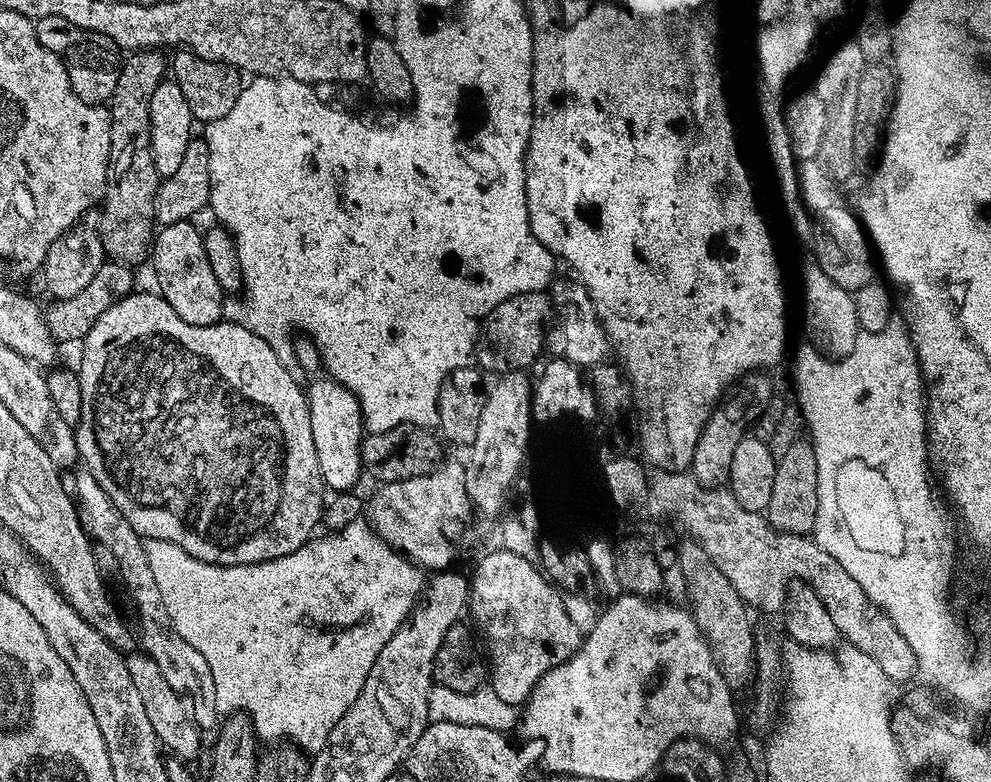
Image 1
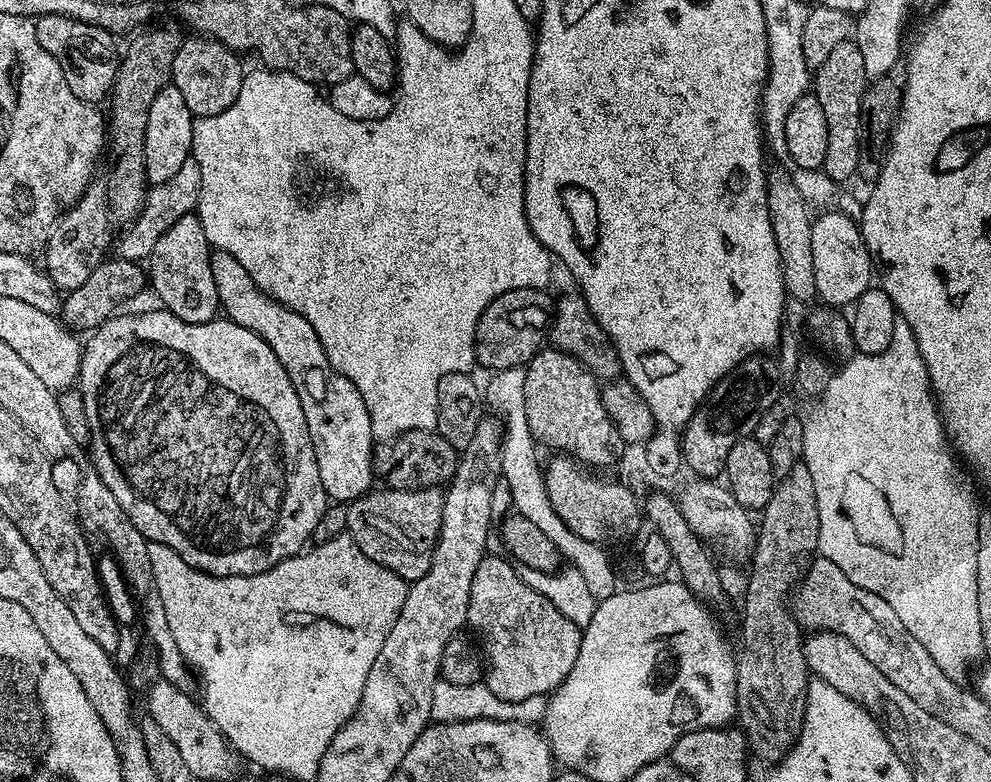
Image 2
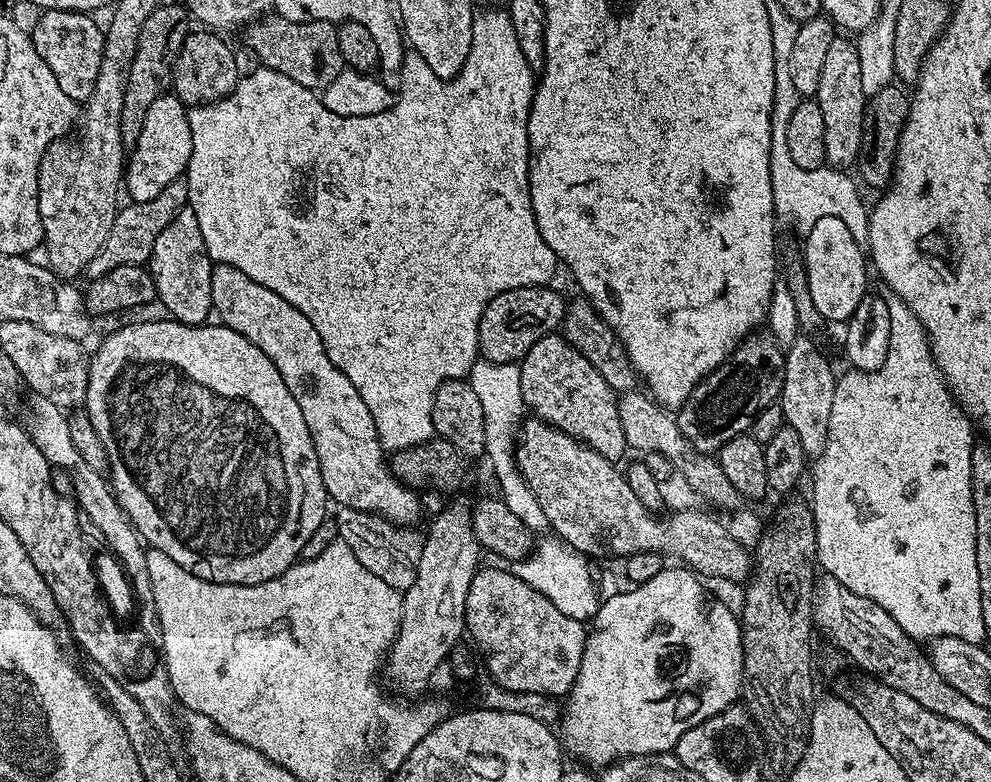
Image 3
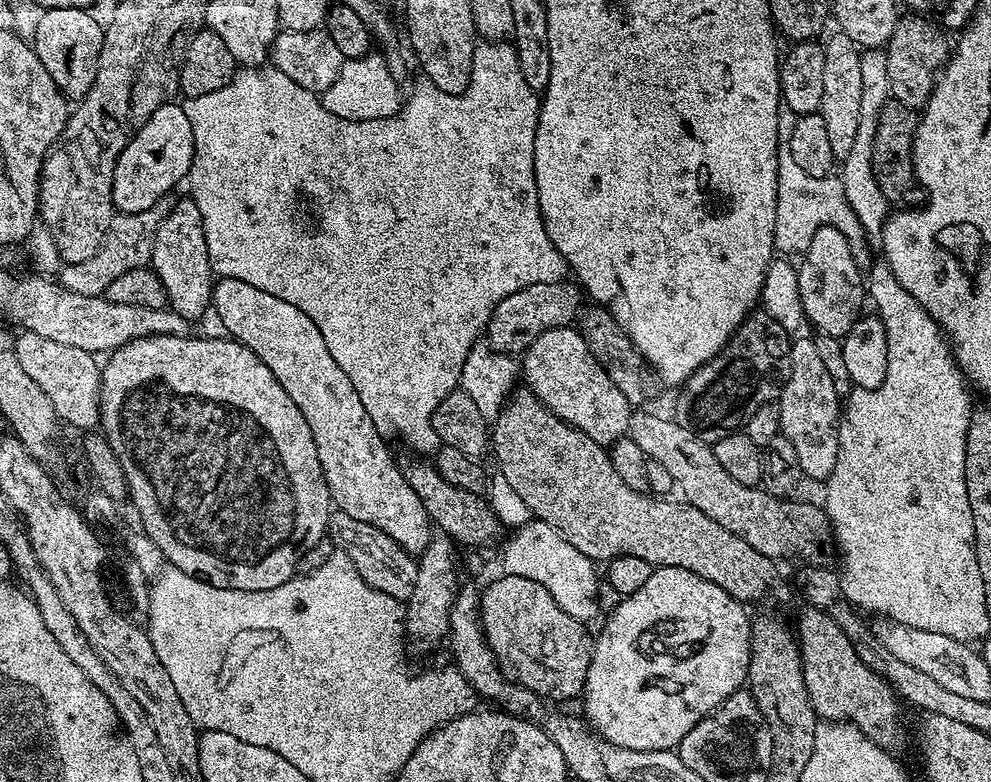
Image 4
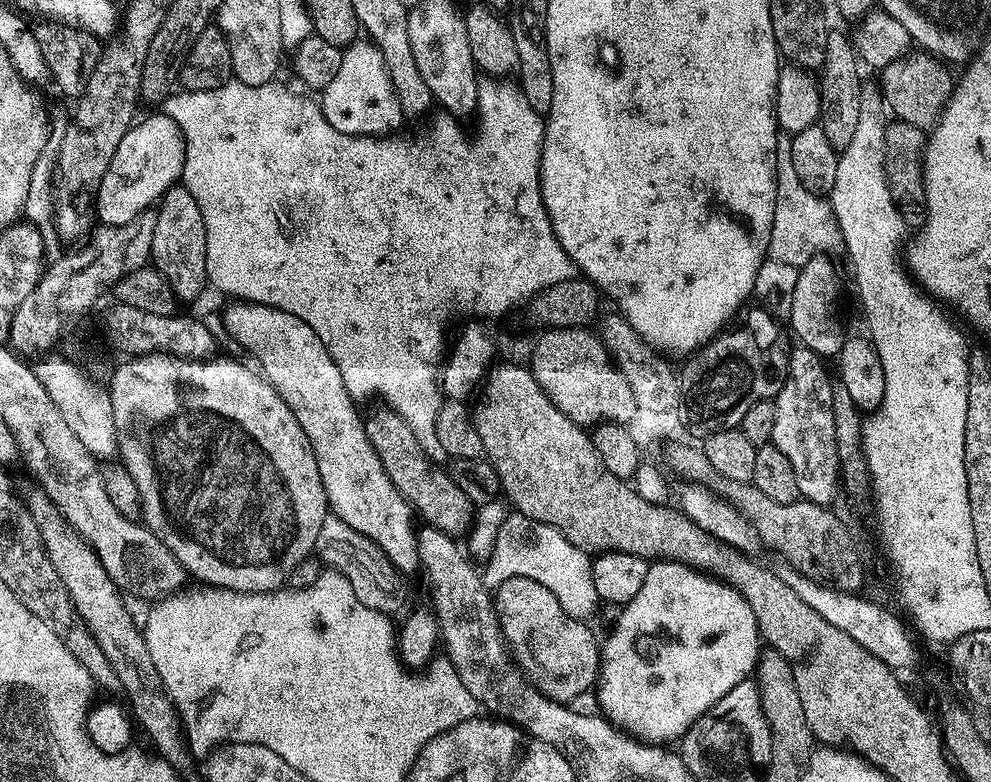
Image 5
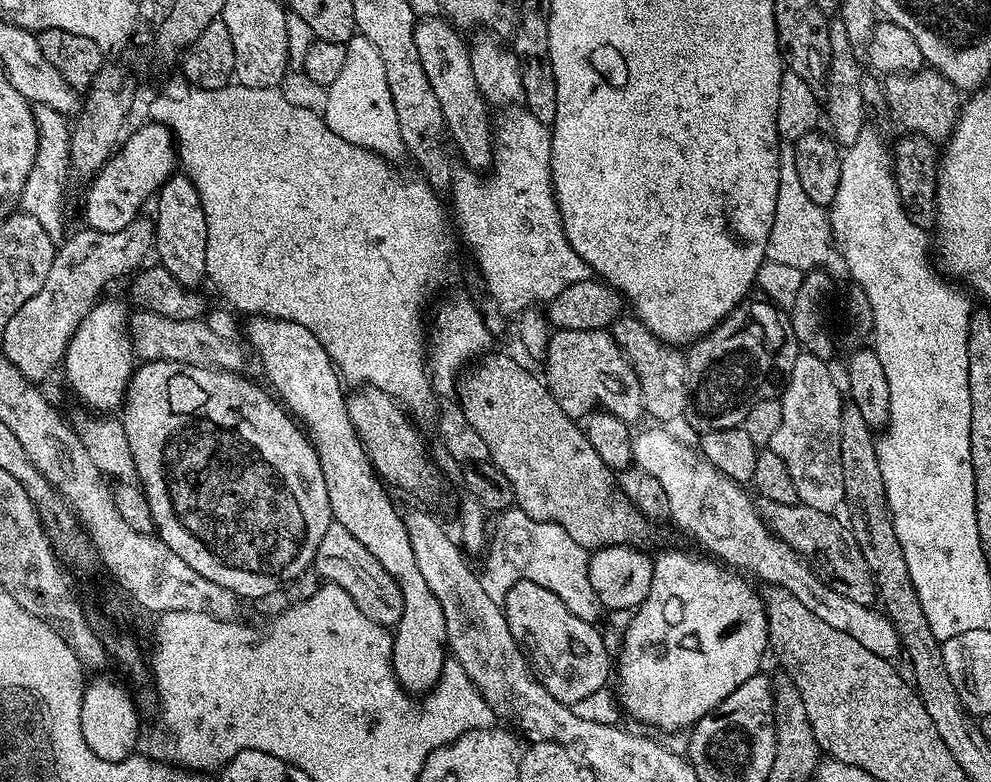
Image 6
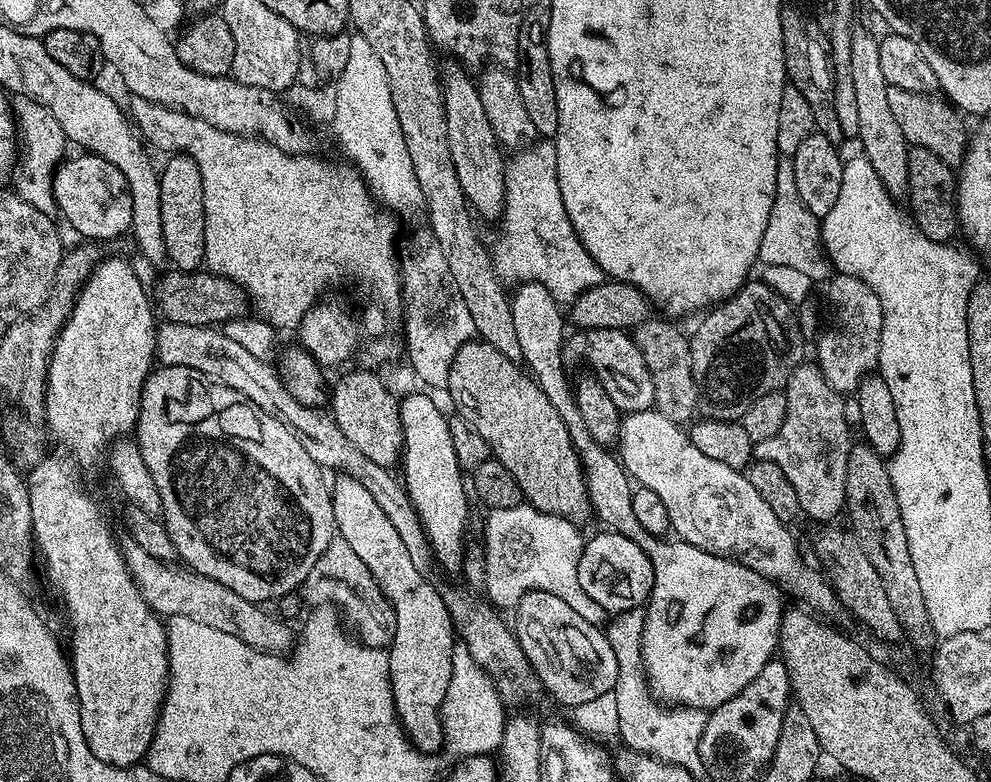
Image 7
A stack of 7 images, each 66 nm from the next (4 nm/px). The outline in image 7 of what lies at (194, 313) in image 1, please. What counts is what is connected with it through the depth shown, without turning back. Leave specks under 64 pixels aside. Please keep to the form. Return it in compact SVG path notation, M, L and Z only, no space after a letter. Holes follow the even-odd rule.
M172 154L167 157L164 168L159 169L161 186L162 237L165 242L165 254L171 267L181 272L197 271L204 263L204 247L206 246L206 206L204 205L204 187L202 186L202 170L198 170L198 162L183 154Z

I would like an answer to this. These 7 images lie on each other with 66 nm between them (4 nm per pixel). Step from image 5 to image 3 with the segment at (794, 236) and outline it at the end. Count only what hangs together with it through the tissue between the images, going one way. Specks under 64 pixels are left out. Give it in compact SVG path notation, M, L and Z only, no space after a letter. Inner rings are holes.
M769 3L770 38L774 38L774 106L772 107L772 125L770 126L770 182L774 194L774 206L777 217L788 224L793 224L800 234L807 234L810 226L818 222L818 218L842 218L846 226L850 226L850 234L856 236L861 246L868 243L869 205L864 205L860 192L856 189L857 181L848 177L847 171L831 166L802 170L794 158L790 158L790 146L786 146L786 133L790 127L790 117L801 102L801 95L794 86L794 78L790 78L790 50L794 50L794 38L798 38L800 24L782 6Z

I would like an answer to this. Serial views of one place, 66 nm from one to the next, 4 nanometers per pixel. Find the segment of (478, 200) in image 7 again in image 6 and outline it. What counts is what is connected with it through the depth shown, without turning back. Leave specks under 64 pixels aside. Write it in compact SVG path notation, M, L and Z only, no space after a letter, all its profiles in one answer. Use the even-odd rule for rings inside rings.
M439 15L436 16L428 16L425 20L423 17L414 30L414 42L418 45L418 56L422 58L422 70L426 70L426 78L430 78L430 86L442 106L444 123L451 143L452 140L456 143L457 150L464 156L471 169L489 169L492 165L494 130L490 120L488 124L489 105L478 90L478 82L474 82L469 41L460 37L463 35L455 24Z

